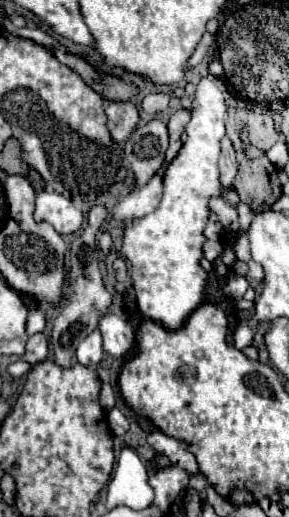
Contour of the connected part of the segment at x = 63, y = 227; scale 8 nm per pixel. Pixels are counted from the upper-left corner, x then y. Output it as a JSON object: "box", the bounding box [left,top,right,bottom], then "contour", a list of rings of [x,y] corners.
{"box":[34,190,82,235],"contour":[[[45,190],[37,193],[34,219],[50,223],[60,235],[78,231],[82,225],[82,213],[72,205],[70,199]]]}

